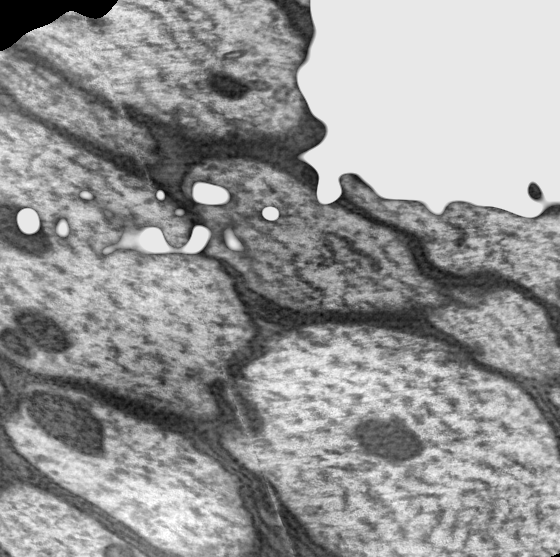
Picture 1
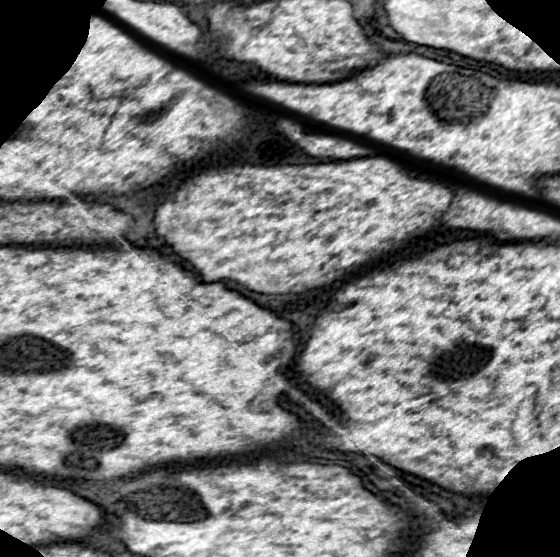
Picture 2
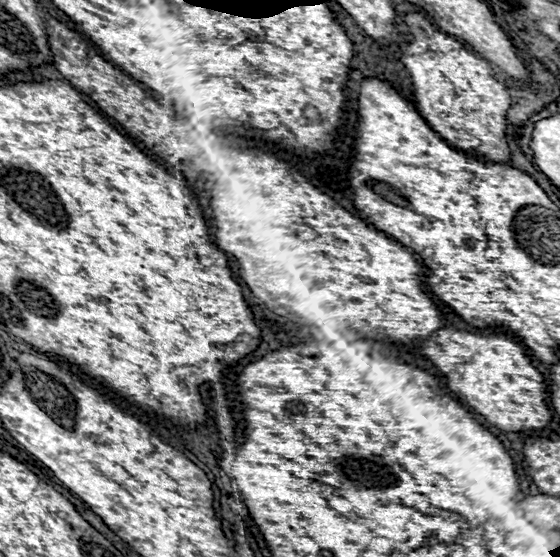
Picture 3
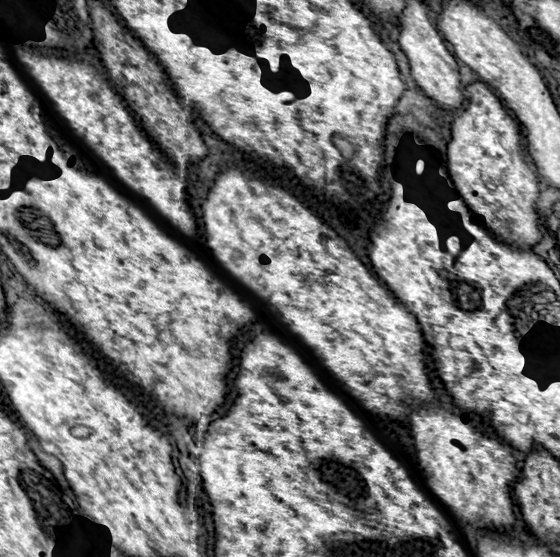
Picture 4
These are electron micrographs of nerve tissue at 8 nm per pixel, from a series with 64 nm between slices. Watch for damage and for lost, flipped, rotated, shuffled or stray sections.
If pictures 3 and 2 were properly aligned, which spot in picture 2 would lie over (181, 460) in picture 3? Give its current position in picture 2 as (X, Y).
(312, 471)

